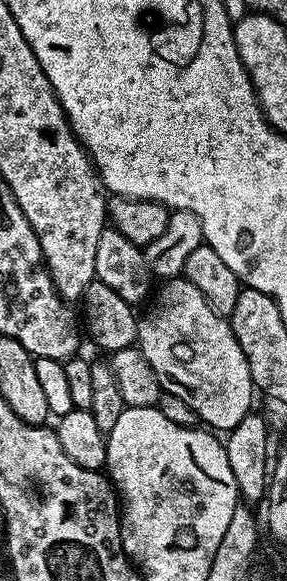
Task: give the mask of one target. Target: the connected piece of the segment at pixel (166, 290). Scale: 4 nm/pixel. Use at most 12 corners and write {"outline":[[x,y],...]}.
{"outline":[[186,277],[138,318],[163,393],[230,431],[253,409],[230,320]]}

